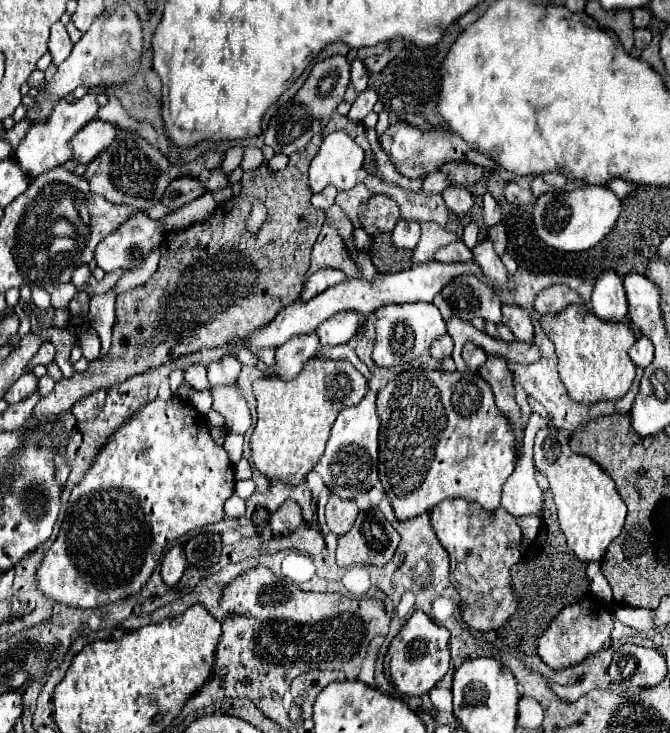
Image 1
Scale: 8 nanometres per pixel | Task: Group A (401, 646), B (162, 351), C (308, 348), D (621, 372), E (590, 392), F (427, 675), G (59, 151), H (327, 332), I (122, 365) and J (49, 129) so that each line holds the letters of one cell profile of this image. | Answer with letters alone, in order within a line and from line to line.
A F
B I
C
D E
G J
H

